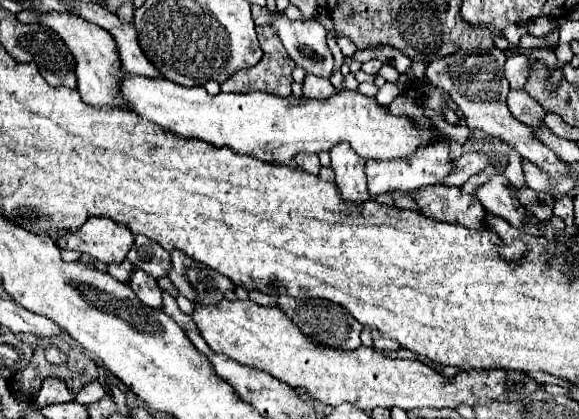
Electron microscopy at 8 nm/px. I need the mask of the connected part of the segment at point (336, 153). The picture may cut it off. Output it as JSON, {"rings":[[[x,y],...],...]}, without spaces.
{"rings":[[[336,144],[330,150],[332,170],[336,172],[336,186],[344,200],[364,202],[370,198],[364,176],[364,158],[352,152],[348,144]]]}

